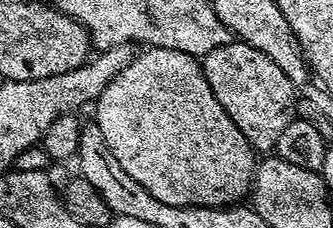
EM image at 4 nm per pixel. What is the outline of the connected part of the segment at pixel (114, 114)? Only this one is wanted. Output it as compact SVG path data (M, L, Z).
M159 46L143 50L145 50L143 54L142 51L137 53L131 59L130 65L126 66L114 78L112 84L99 96L96 103L96 109L98 109L96 124L100 128L104 140L112 148L116 160L120 160L120 168L124 168L124 172L128 172L128 176L132 176L132 180L136 180L136 184L144 184L144 188L148 188L148 192L152 192L152 196L156 196L156 200L164 200L164 204L172 204L173 206L228 206L241 203L245 199L242 197L245 194L247 197L252 190L256 169L256 151L244 136L242 129L230 119L228 112L214 95L206 79L203 63L195 55L185 54L180 50L169 50Z

